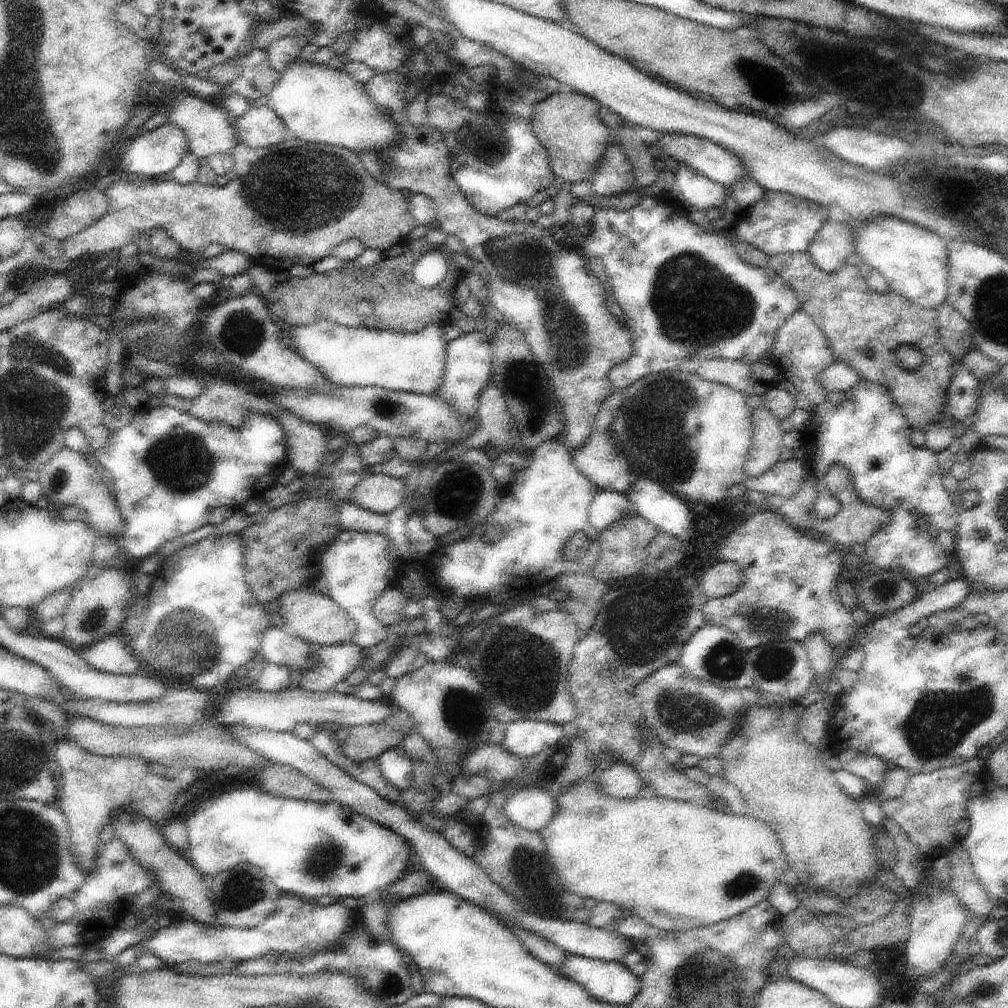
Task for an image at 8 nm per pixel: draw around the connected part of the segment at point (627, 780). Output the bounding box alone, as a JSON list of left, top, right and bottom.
[596,760,644,799]

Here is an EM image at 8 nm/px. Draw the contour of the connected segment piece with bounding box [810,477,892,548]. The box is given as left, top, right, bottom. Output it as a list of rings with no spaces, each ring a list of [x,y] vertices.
[[[850,477],[850,490],[840,490],[838,498],[840,498],[840,510],[834,518],[822,520],[814,514],[814,511],[812,511],[812,518],[810,518],[812,520],[813,533],[823,539],[829,540],[838,547],[846,546],[850,548],[854,544],[865,544],[876,532],[880,532],[880,528],[886,526],[892,518],[892,510],[885,510],[873,504],[868,504],[865,500],[860,500],[860,496],[858,496],[854,488],[852,477]]]

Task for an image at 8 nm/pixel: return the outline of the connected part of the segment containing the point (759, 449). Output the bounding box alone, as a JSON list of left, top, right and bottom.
[745,405,785,477]

